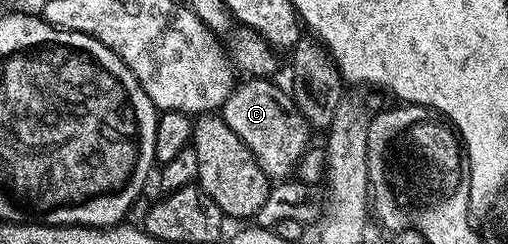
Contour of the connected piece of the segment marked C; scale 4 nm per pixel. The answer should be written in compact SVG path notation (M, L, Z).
M246 77L235 86L234 92L220 108L222 120L248 145L252 157L264 169L267 179L285 180L295 174L297 165L311 146L311 130L295 110L294 100L273 83L270 77Z

